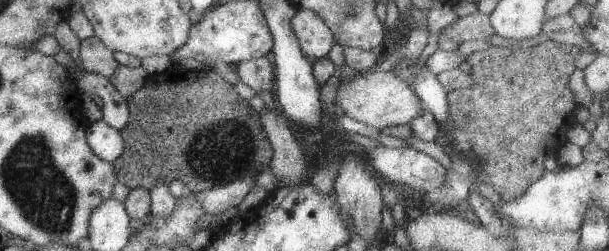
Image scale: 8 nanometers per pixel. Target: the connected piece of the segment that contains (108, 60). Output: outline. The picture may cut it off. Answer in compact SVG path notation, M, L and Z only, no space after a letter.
M94 36L79 41L78 62L83 72L99 74L106 78L111 77L114 68L118 65L114 60L113 52Z

